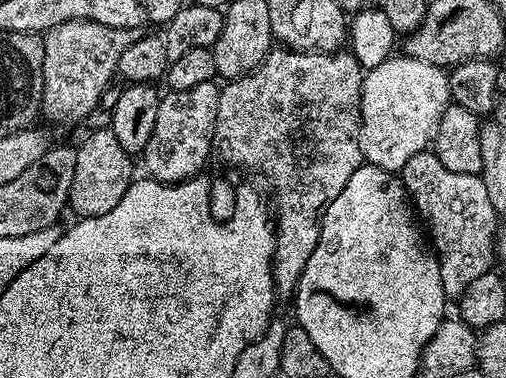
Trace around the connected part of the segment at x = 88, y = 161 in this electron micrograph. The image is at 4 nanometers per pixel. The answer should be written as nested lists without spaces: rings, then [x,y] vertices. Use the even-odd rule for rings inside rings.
[[[94,129],[89,133],[91,135],[76,147],[76,173],[72,176],[72,189],[68,204],[69,210],[71,212],[74,210],[75,216],[83,219],[100,217],[100,213],[108,213],[108,209],[112,209],[119,203],[120,197],[124,197],[124,193],[136,179],[136,174],[134,175],[135,160],[120,146],[120,141],[116,141],[116,137],[109,129]]]

